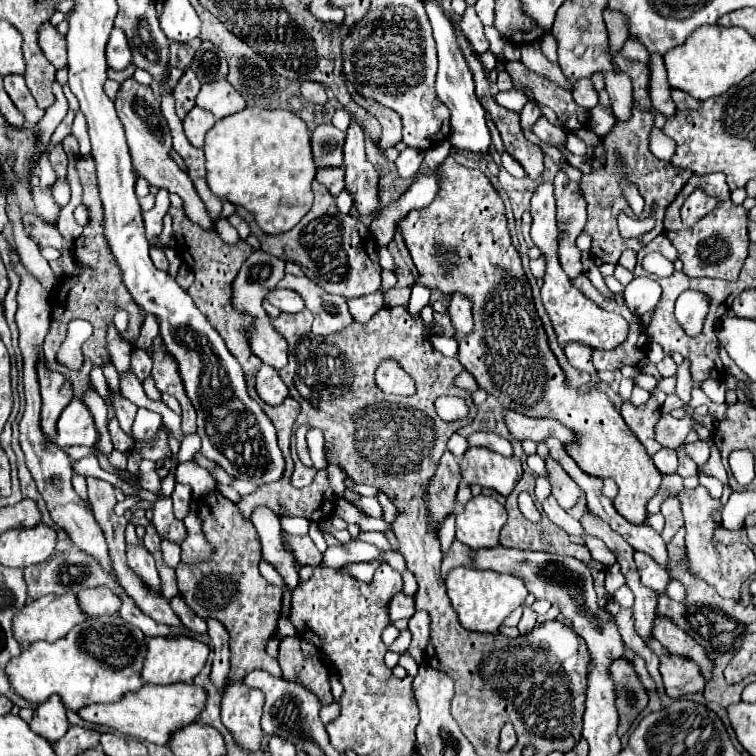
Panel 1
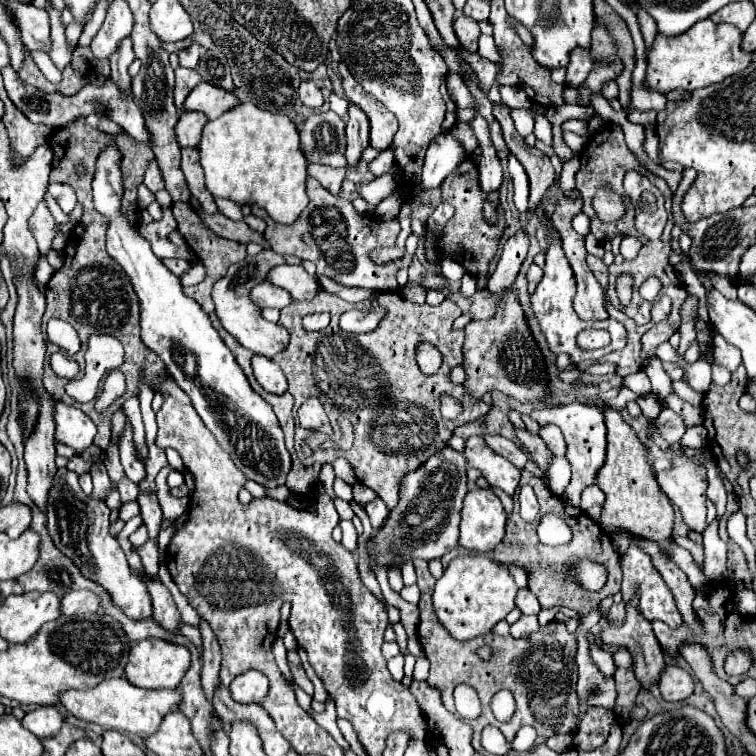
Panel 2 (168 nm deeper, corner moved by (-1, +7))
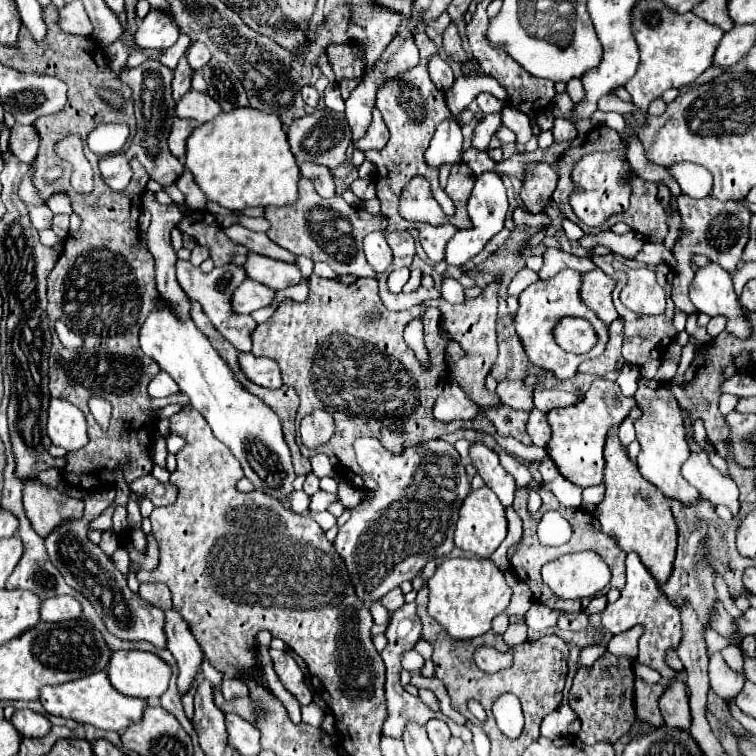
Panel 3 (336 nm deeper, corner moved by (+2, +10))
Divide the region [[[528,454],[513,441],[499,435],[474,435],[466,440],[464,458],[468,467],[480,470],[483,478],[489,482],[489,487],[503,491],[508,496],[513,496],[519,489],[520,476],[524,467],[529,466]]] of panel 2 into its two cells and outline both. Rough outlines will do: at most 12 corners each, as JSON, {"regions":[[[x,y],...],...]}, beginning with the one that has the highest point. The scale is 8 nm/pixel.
{"regions":[[[481,435],[466,440],[468,467],[492,489],[513,496],[522,471],[493,452]],[[483,435],[493,452],[519,471],[529,466],[528,454],[499,435]]]}

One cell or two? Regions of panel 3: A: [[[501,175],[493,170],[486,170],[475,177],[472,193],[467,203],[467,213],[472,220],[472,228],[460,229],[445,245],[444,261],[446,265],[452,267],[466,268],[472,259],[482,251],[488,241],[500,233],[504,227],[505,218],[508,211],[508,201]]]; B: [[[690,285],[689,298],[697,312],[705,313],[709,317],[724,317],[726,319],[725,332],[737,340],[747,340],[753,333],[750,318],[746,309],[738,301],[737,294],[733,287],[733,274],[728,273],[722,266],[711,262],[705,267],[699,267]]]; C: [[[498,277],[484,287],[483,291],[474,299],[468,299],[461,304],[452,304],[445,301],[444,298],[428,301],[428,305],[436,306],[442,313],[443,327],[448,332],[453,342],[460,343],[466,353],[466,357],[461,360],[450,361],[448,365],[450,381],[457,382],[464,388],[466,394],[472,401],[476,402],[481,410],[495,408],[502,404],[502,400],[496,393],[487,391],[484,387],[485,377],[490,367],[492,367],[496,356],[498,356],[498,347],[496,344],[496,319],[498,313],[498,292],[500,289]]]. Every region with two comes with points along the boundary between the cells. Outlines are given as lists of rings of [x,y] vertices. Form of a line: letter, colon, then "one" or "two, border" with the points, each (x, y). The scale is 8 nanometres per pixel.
A: one
B: one
C: one

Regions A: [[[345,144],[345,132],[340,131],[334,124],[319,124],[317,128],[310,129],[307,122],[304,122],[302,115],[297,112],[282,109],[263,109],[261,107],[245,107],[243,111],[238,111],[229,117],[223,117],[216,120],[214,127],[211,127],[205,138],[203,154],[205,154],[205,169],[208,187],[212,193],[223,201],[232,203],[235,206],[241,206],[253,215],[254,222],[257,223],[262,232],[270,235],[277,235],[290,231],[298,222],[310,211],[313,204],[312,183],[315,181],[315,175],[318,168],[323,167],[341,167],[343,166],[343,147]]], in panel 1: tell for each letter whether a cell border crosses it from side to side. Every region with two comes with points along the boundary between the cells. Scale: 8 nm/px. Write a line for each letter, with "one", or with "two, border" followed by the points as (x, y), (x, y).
A: two, border (312, 129), (310, 132), (310, 146), (313, 161), (318, 167)

